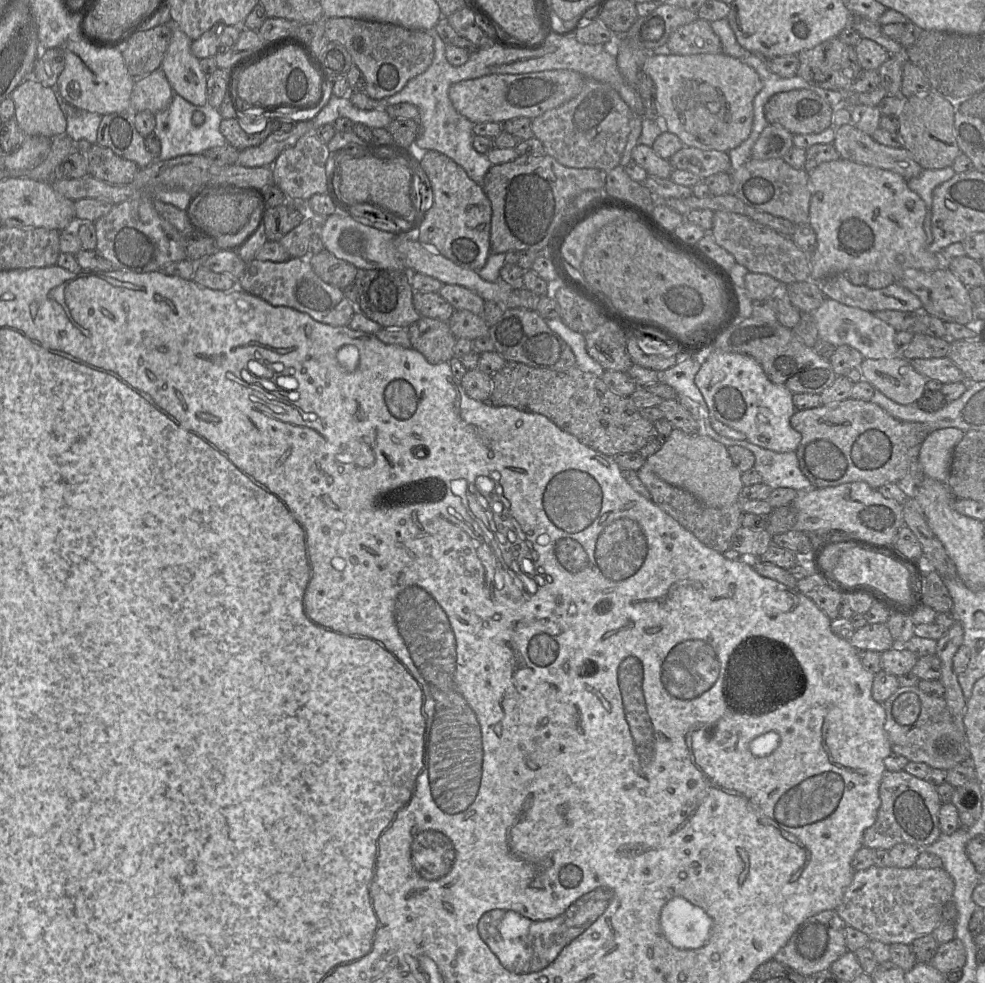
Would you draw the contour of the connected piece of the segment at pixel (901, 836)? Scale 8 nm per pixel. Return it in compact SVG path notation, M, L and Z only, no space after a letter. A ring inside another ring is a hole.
M886 770L879 788L881 805L875 823L864 831L863 846L890 850L900 843L916 847L934 843L941 836L938 816L942 802L936 787L904 770Z

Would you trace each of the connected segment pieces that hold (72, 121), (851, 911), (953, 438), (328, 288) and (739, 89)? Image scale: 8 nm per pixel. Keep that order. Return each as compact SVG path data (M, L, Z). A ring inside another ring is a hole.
M56 88L54 90L59 107L66 117L65 135L77 143L77 149L82 149L83 151L87 147L96 144L97 131L102 116L74 108L64 101Z
M873 865L854 873L841 904L835 910L847 926L863 932L870 940L886 945L911 945L915 939L932 934L943 921L943 910L952 901L953 891L954 880L943 867L923 869Z
M955 427L931 432L923 441L918 455L918 467L923 474L946 483L954 448L963 435L964 432Z
M289 258L284 262L260 261L247 263L237 288L259 297L272 306L285 306L308 314L314 320L331 326L348 326L357 310L343 294L343 289L324 282L313 271L308 259Z
M721 54L653 55L645 62L656 93L658 116L664 131L676 135L685 147L728 152L751 133L753 104L762 88L758 74L744 62Z

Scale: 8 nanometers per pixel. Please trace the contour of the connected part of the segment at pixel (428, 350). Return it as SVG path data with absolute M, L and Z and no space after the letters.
M420 318L407 328L411 347L431 364L449 362L454 357L457 338L448 321Z

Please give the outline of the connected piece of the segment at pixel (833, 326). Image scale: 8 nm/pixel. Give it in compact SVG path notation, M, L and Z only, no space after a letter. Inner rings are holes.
M825 298L820 307L812 313L812 316L819 338L837 347L849 345L857 349L865 359L891 358L898 355L898 347L895 344L897 330L870 311Z

